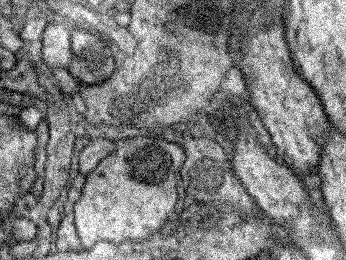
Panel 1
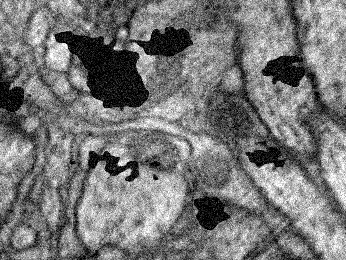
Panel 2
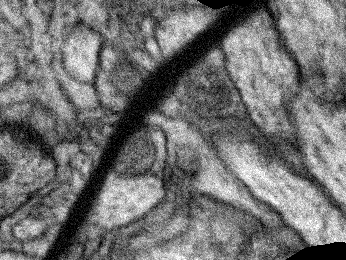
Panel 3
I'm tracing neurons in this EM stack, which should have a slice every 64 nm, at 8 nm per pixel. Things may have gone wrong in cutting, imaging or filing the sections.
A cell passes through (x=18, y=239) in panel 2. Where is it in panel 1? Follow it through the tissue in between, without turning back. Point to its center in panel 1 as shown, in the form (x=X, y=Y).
(x=23, y=230)

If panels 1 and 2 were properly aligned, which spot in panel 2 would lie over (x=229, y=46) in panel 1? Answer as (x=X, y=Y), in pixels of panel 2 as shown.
(x=237, y=42)

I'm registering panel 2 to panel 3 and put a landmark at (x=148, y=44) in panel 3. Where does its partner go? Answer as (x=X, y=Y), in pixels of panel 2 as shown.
(x=120, y=32)

